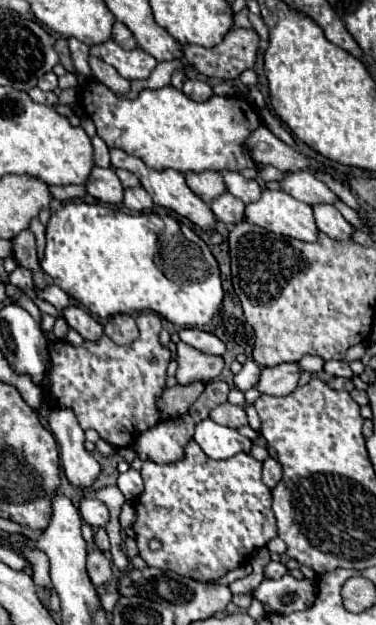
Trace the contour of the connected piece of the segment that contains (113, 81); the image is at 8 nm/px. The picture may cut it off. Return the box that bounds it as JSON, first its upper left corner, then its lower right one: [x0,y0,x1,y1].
[90,56,130,94]

